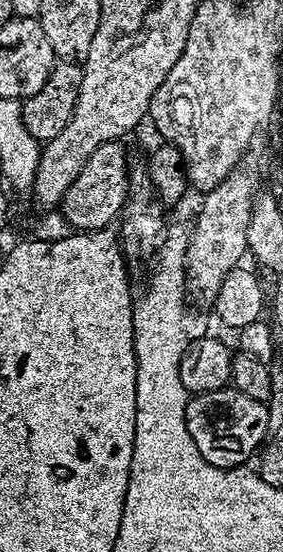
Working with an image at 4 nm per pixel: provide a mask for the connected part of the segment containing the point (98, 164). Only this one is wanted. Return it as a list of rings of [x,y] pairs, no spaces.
[[[122,142],[101,145],[93,152],[93,157],[85,161],[85,169],[77,173],[73,185],[63,195],[61,213],[65,221],[76,232],[102,231],[112,226],[111,222],[120,218],[129,198],[127,191],[127,151]]]

